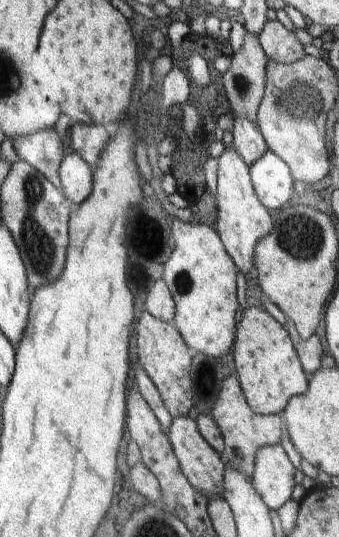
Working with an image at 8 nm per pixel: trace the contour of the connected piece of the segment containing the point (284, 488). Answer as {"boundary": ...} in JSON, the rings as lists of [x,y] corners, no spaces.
{"boundary":[[[281,444],[261,446],[255,452],[255,470],[251,482],[269,510],[281,508],[291,500],[295,468],[289,462]]]}

